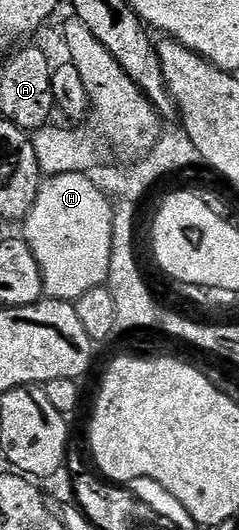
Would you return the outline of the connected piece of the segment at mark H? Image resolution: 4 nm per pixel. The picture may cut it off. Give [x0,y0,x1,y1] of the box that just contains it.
[22,171,112,302]

